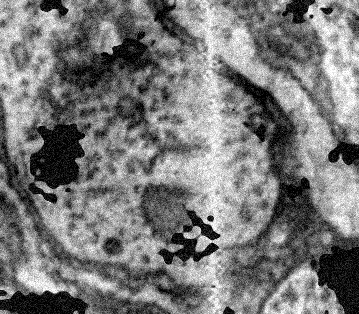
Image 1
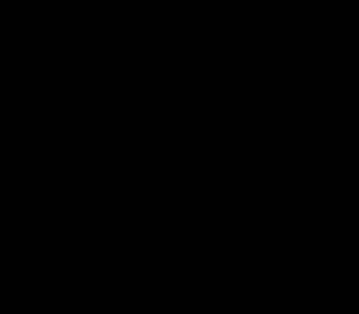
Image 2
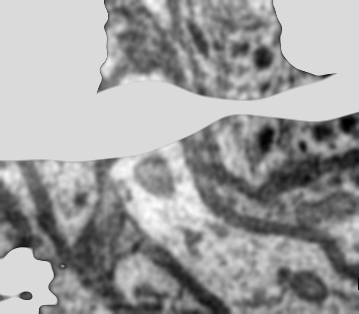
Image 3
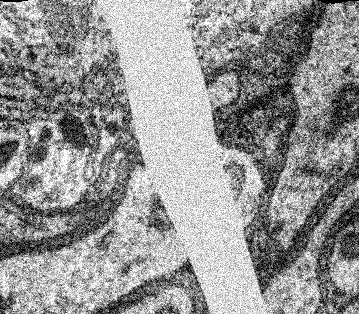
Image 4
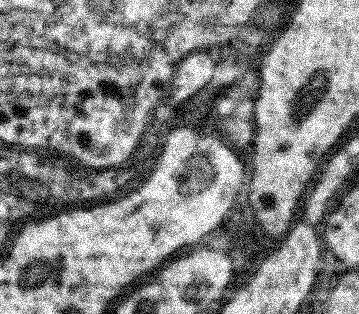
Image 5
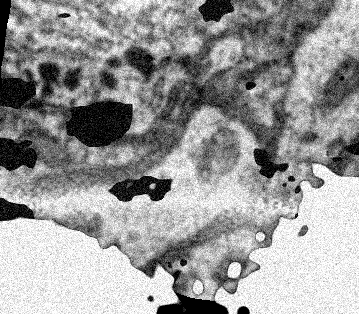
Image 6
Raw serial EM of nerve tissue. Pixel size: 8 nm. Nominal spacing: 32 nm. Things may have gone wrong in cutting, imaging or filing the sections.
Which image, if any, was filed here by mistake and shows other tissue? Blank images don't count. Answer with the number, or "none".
1

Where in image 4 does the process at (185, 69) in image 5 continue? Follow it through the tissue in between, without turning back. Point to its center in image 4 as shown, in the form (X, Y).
(224, 90)

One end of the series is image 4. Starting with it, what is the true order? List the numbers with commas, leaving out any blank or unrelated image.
4, 6, 5, 3

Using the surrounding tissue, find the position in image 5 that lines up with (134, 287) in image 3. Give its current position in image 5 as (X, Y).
(207, 284)

